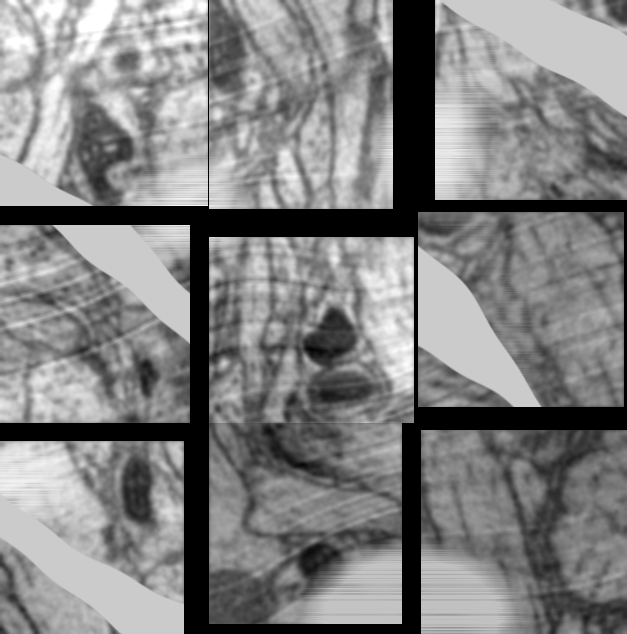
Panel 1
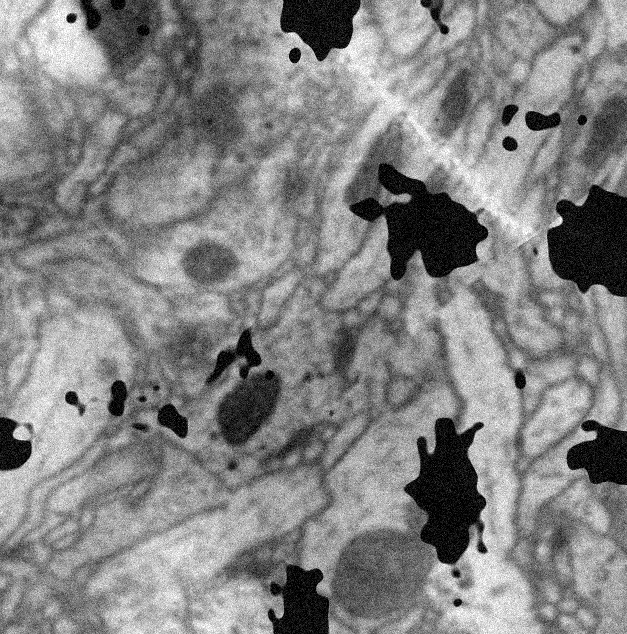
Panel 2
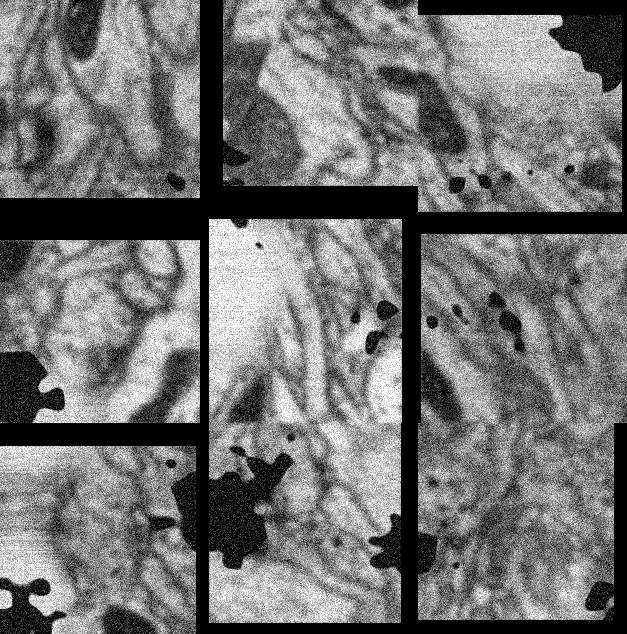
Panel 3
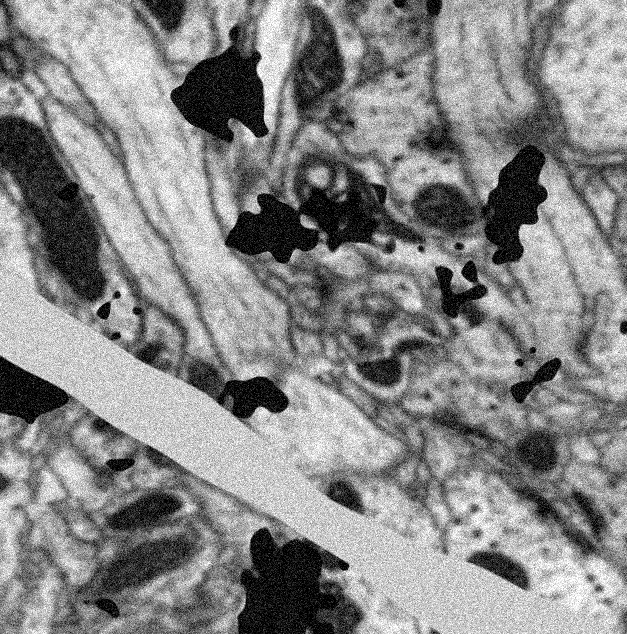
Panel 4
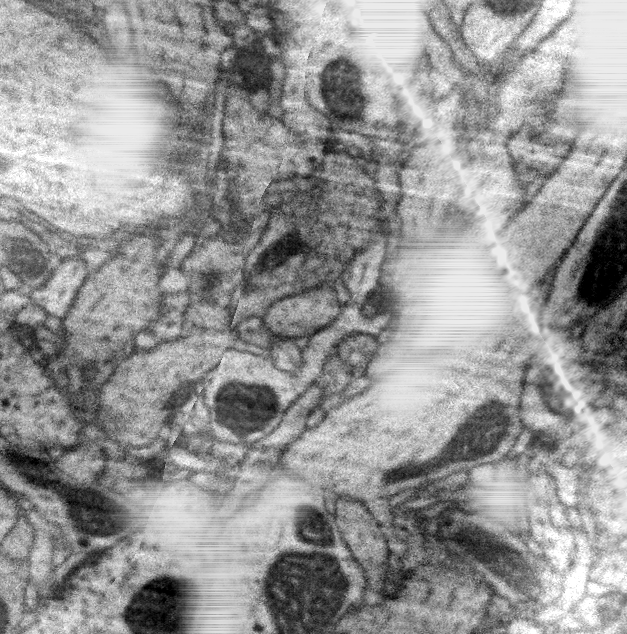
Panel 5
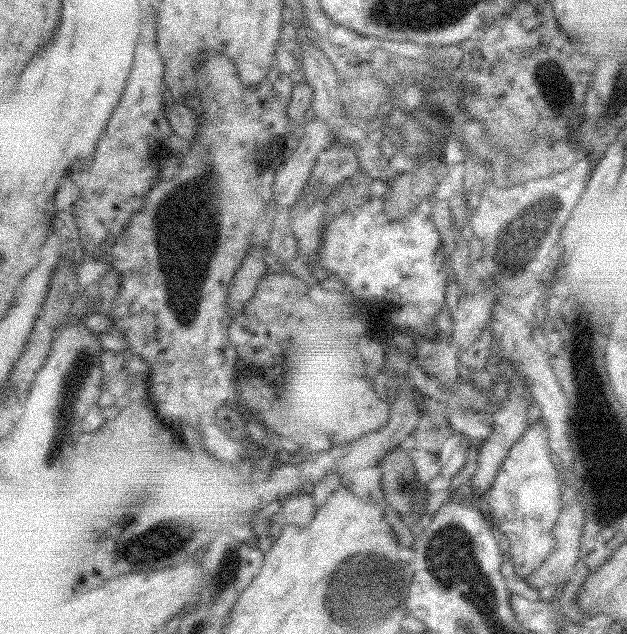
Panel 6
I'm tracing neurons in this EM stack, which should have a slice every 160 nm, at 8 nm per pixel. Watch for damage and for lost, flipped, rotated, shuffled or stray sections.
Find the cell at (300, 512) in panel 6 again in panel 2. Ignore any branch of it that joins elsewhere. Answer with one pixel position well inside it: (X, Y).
(335, 449)

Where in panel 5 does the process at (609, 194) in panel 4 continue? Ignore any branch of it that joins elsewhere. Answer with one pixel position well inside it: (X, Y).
(60, 293)

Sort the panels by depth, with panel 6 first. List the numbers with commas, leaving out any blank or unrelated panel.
6, 3, 2, 1, 4, 5

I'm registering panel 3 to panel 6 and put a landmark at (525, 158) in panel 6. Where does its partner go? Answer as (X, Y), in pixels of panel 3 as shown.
(534, 157)

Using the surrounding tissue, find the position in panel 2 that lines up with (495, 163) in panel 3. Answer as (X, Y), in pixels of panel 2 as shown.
(543, 187)

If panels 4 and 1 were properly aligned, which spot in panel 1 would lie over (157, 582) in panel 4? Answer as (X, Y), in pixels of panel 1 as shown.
(345, 422)

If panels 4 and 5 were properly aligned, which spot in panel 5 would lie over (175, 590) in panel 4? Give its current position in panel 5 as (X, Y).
(438, 573)

